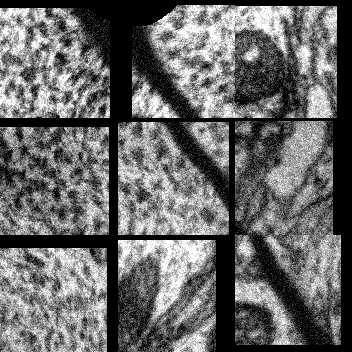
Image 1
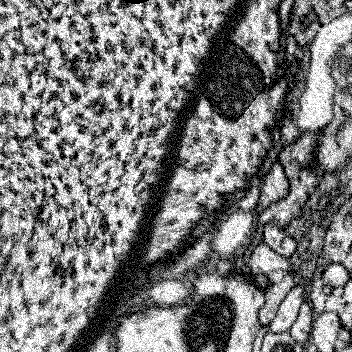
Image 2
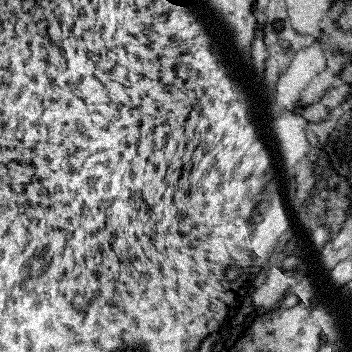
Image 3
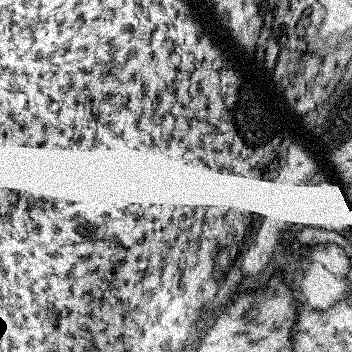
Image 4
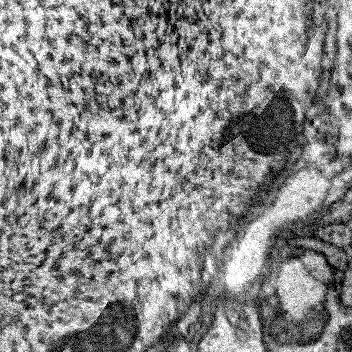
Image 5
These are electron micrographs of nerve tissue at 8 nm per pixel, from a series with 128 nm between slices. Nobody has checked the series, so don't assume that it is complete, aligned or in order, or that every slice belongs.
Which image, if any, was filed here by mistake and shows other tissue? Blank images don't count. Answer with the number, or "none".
none

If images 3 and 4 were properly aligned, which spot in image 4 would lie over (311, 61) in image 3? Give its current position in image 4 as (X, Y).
(334, 20)

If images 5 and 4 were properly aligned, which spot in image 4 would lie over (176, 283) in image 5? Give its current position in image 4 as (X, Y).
(161, 343)

